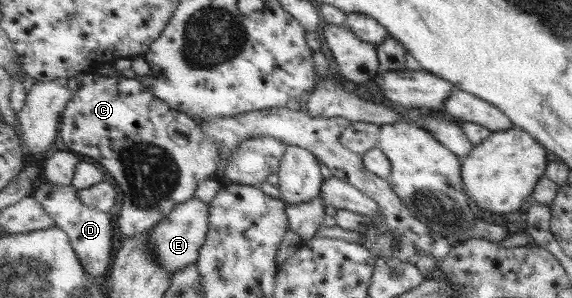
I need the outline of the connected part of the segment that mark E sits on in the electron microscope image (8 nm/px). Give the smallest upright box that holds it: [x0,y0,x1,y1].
[150,196,210,274]

